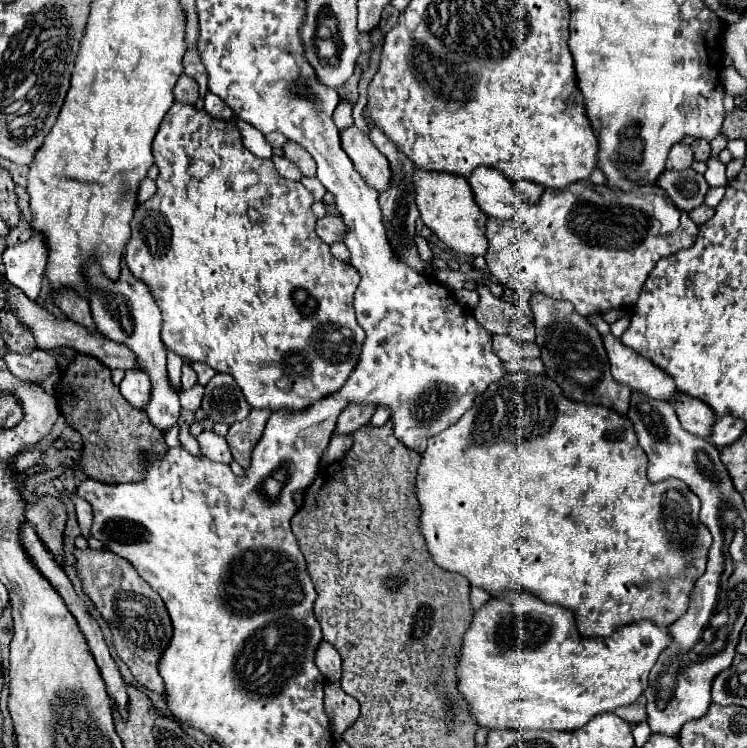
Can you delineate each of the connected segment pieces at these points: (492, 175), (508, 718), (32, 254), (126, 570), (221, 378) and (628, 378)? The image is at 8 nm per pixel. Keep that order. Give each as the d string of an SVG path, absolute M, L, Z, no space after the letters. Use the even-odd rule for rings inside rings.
M479 166L467 180L475 194L475 202L491 218L507 220L521 204L519 196L513 192L513 184L495 168Z
M509 590L509 592L503 592L503 594L505 596L501 596L501 598L491 598L489 602L485 602L475 612L475 618L471 622L471 628L467 630L467 638L463 638L463 662L459 664L459 690L463 692L465 700L469 700L471 714L475 716L477 724L479 726L485 726L489 730L497 730L497 728L513 728L517 732L523 732L523 730L579 730L591 718L595 718L597 714L613 712L619 706L633 704L645 692L645 688L647 688L647 676L649 676L651 668L655 666L657 658L671 644L669 628L657 626L651 620L639 620L639 622L633 622L633 624L619 626L609 638L587 638L587 636L581 636L579 634L579 630L577 630L577 618L575 618L573 610L563 608L559 604L547 604L541 598L537 598L535 594L531 594L531 592Z
M27 240L13 248L7 248L3 254L5 276L7 280L21 288L27 298L35 300L41 292L43 268L47 264L47 252L39 240Z
M75 550L75 556L83 590L111 626L113 644L119 658L129 666L139 684L147 690L163 694L165 682L159 674L159 660L173 638L173 624L161 596L125 558L115 556L111 550Z
M215 374L215 378L209 380L201 408L211 422L223 422L229 426L243 420L251 410L243 398L241 388L229 374Z
M603 336L603 344L611 362L611 374L619 384L625 384L657 400L669 400L671 394L677 390L675 382L671 380L671 376L667 376L667 372L655 368L655 364L627 348L615 336Z

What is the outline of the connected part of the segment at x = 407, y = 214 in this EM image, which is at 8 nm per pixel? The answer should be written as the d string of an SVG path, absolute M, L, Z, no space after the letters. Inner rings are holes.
M369 124L369 138L371 142L375 144L375 148L379 148L379 152L389 160L391 164L391 172L393 172L393 178L391 178L391 188L385 192L385 194L379 194L379 204L381 204L381 212L383 212L383 224L385 224L385 230L387 230L387 238L389 238L389 244L391 244L391 250L393 254L403 262L407 264L409 268L421 272L421 270L427 270L427 264L421 260L419 252L417 252L417 244L415 244L415 236L417 236L417 228L415 228L415 222L419 218L419 210L415 206L415 186L413 186L413 170L415 170L415 164L411 164L407 160L407 156L403 156L403 152L399 152L383 132L379 132L377 128L373 128Z

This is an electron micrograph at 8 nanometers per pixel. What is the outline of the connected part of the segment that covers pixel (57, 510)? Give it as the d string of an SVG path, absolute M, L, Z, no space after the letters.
M45 494L45 498L27 504L27 522L35 528L37 536L45 544L45 548L53 554L55 562L65 568L63 556L63 532L67 522L67 510L61 498Z

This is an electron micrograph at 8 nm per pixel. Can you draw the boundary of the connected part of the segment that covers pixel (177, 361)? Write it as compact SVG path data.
M169 352L167 354L167 370L170 384L176 389L181 390L181 364L183 360L175 354L175 352Z

